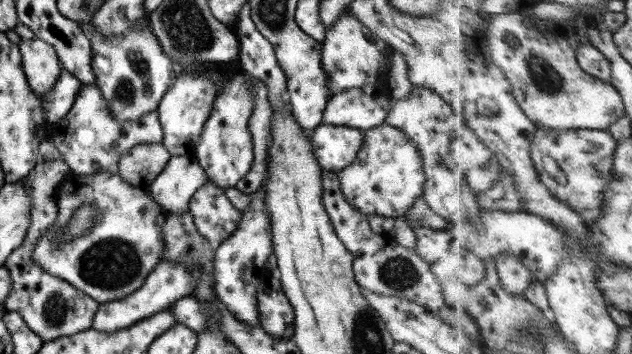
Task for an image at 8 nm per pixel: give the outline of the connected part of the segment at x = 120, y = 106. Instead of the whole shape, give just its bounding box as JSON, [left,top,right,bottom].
[79,19,178,122]

